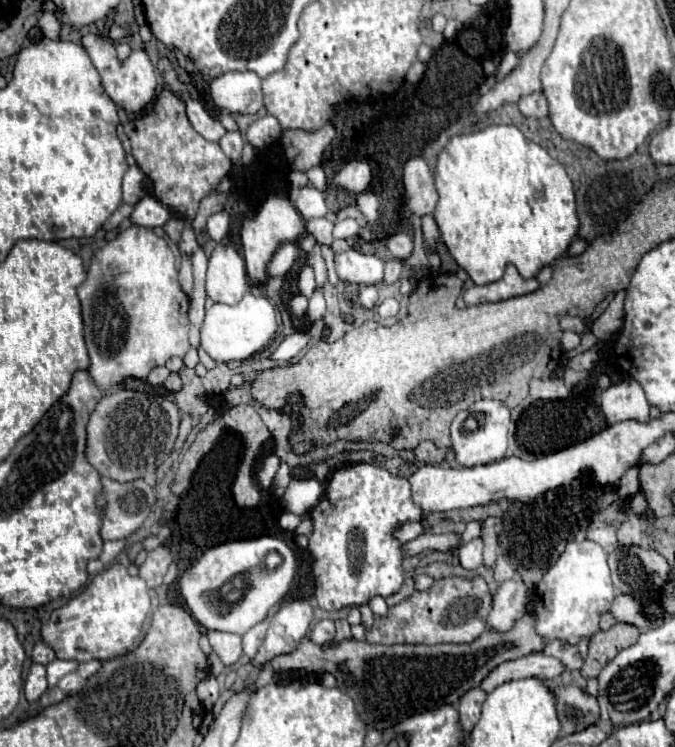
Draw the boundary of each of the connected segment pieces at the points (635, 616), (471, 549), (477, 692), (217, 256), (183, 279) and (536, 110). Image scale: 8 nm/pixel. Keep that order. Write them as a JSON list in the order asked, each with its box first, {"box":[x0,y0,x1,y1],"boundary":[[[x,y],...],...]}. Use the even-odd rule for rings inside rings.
[{"box":[612,595,650,629],"boundary":[[[618,595],[612,603],[612,615],[616,617],[616,621],[622,621],[622,623],[630,623],[638,629],[650,629],[650,621],[640,615],[642,609],[638,607],[638,603],[634,599],[630,599],[630,595]]]},{"box":[460,539,482,571],"boundary":[[[472,539],[470,543],[466,543],[462,549],[460,549],[460,565],[466,569],[466,571],[474,571],[482,565],[482,539]]]},{"box":[458,687,486,731],"boundary":[[[474,687],[474,689],[470,689],[470,691],[462,697],[458,711],[460,711],[462,727],[466,727],[468,731],[470,731],[470,729],[476,725],[476,721],[480,719],[480,707],[482,707],[484,699],[486,699],[486,691],[484,691],[482,687]]]},{"box":[206,239,250,305],"boundary":[[[222,239],[208,259],[206,293],[214,303],[236,305],[250,289],[244,259],[230,239]]]},{"box":[180,255,194,295],"boundary":[[[182,255],[182,265],[180,265],[180,285],[182,285],[182,291],[186,295],[192,293],[192,287],[194,287],[194,277],[192,277],[192,261],[190,261],[190,255]]]},{"box":[518,93,548,119],"boundary":[[[532,93],[526,95],[518,101],[518,109],[524,117],[532,117],[532,119],[542,119],[548,117],[548,103],[544,93]]]}]

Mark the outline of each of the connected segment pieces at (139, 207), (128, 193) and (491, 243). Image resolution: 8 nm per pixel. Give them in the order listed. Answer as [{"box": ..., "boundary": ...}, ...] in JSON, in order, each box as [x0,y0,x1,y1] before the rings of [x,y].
[{"box":[130,195,172,227],"boundary":[[[146,195],[144,199],[140,199],[136,203],[134,213],[130,215],[130,219],[136,225],[144,225],[144,227],[164,227],[166,221],[172,219],[172,213],[166,205],[162,205],[156,197]]]},{"box":[122,165,145,204],"boundary":[[[137,165],[130,166],[123,177],[122,194],[123,202],[135,204],[143,192],[142,183],[145,174]]]},{"box":[434,125,580,285],"boundary":[[[490,125],[476,133],[452,137],[438,155],[436,189],[438,203],[434,219],[442,241],[476,285],[488,285],[502,279],[508,265],[514,265],[524,279],[536,277],[542,267],[552,265],[558,257],[566,255],[580,227],[574,185],[566,169],[560,161],[552,159],[546,149],[526,139],[514,125]]]}]

